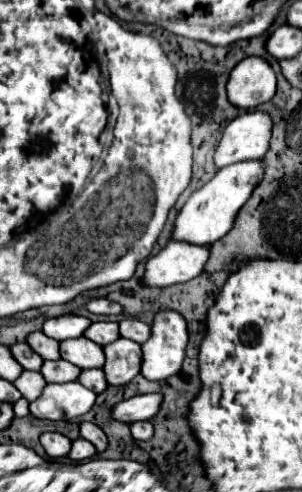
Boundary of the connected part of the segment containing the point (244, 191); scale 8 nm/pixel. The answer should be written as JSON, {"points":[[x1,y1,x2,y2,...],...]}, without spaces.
{"points":[[264,159,254,161,240,161,228,167,222,167,212,181,208,181,202,189,194,191,182,211,176,217,172,237,180,241,192,241,196,245,212,245,214,241,222,239,232,227,238,217,242,205,252,197,256,185,262,181,266,171]]}

